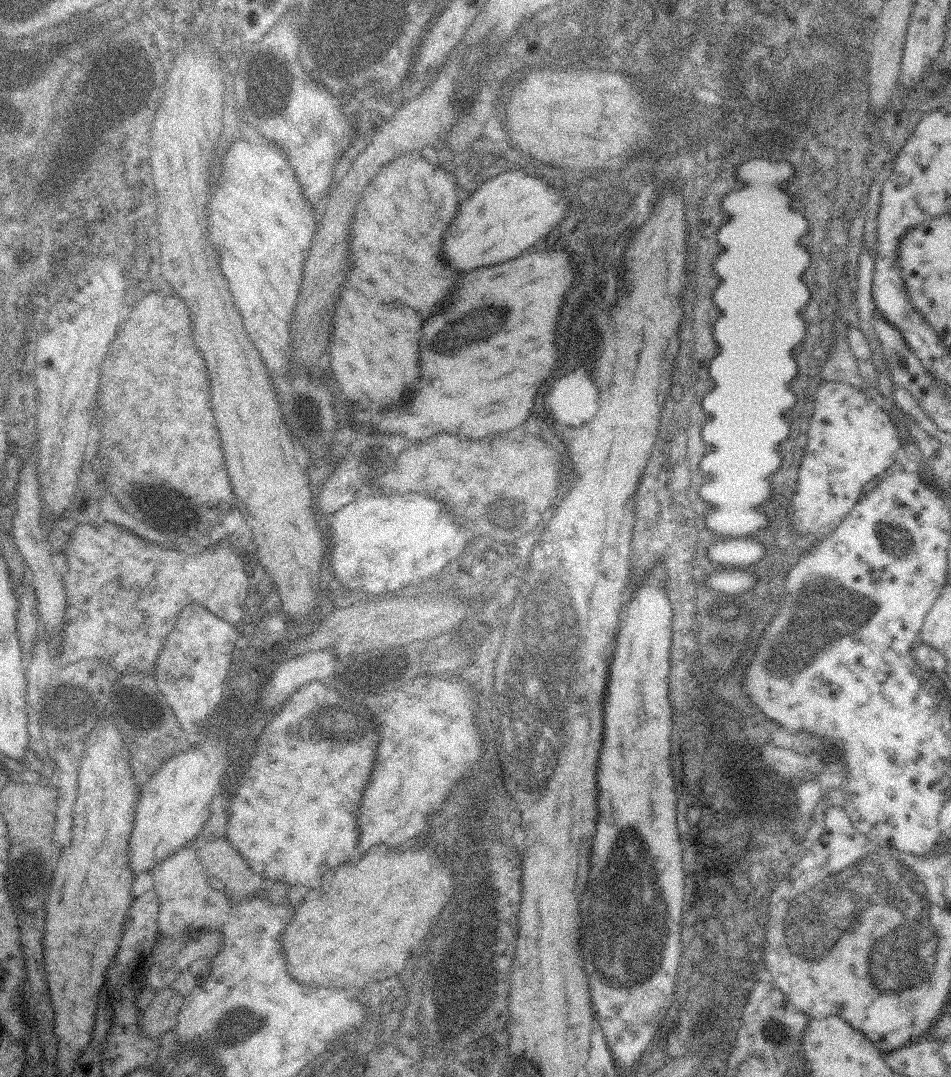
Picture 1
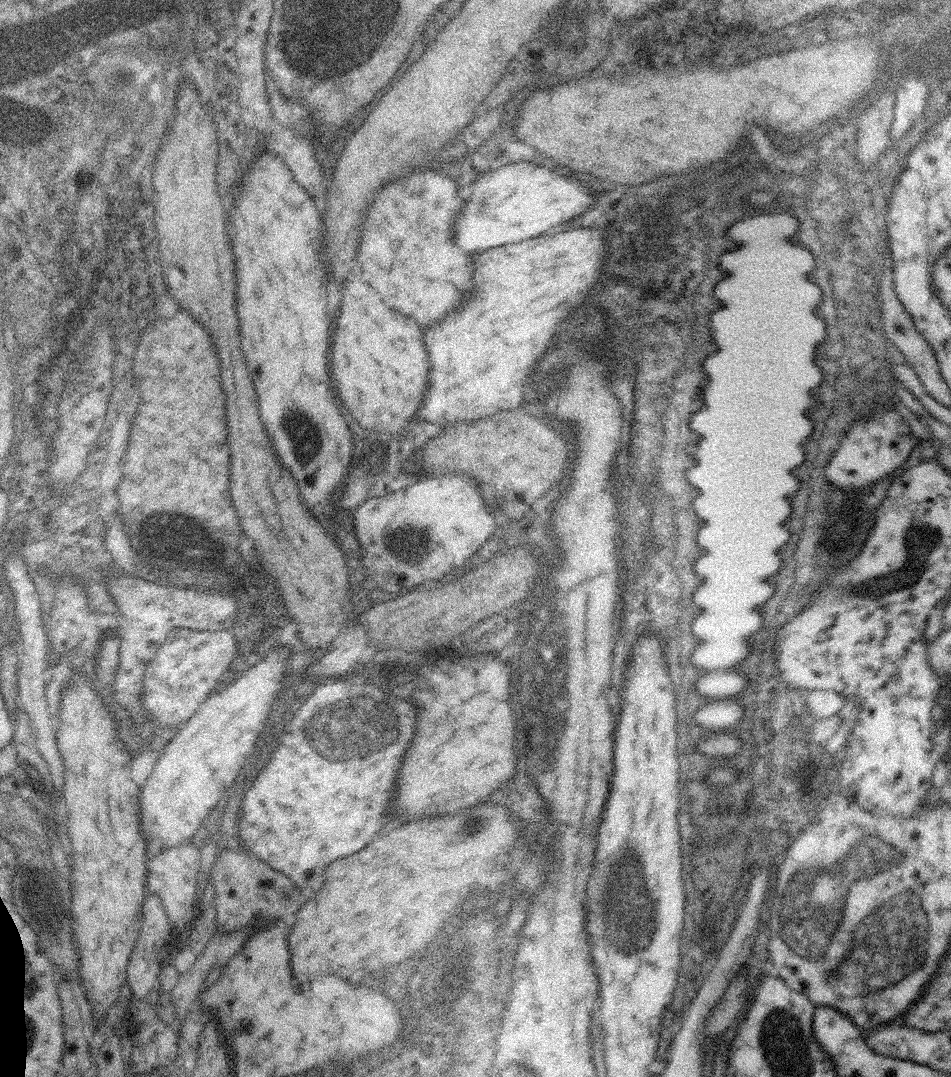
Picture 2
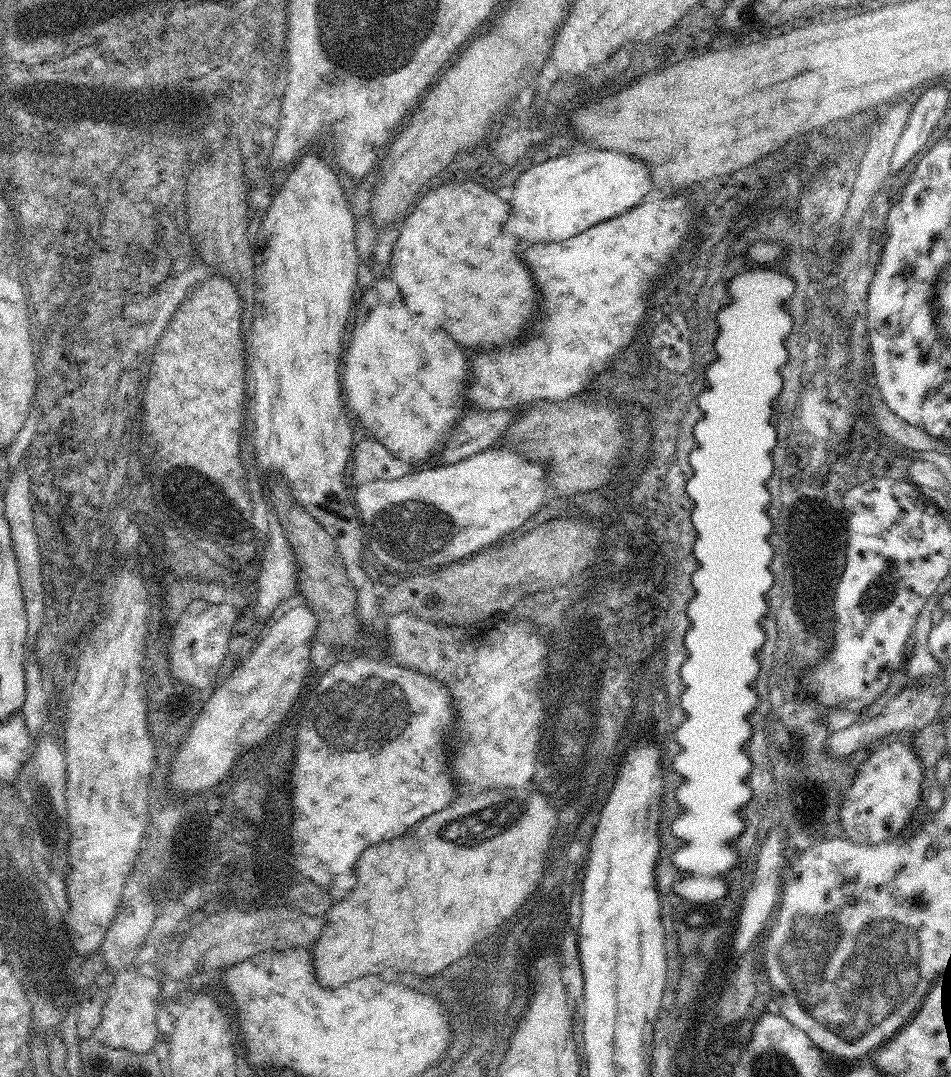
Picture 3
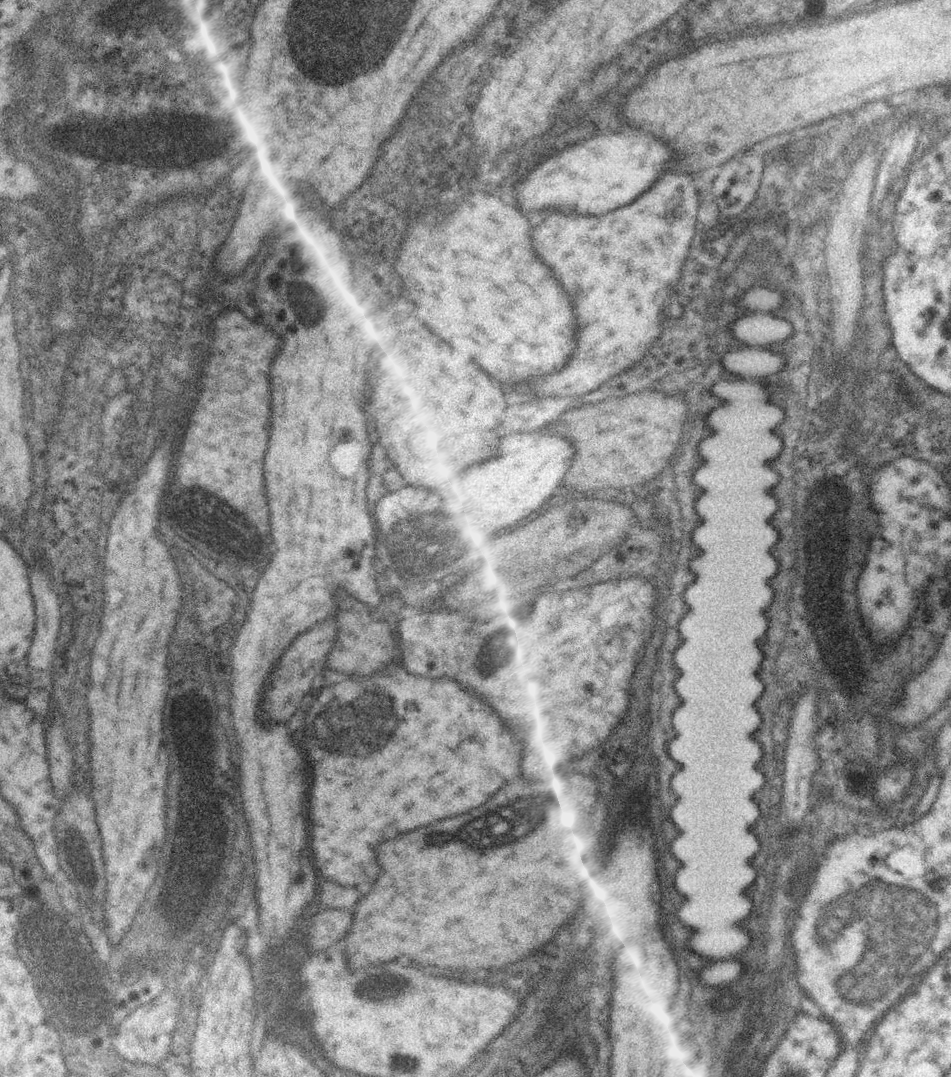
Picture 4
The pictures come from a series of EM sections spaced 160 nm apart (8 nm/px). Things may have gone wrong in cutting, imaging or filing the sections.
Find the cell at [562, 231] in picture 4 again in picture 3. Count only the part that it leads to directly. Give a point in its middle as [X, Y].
[594, 285]

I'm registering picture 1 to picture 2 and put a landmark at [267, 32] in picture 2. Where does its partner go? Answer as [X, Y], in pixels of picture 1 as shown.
[284, 42]

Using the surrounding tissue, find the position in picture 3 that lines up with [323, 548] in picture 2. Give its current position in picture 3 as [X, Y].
[315, 528]

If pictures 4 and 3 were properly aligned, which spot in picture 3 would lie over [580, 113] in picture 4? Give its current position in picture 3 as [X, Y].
[591, 128]

